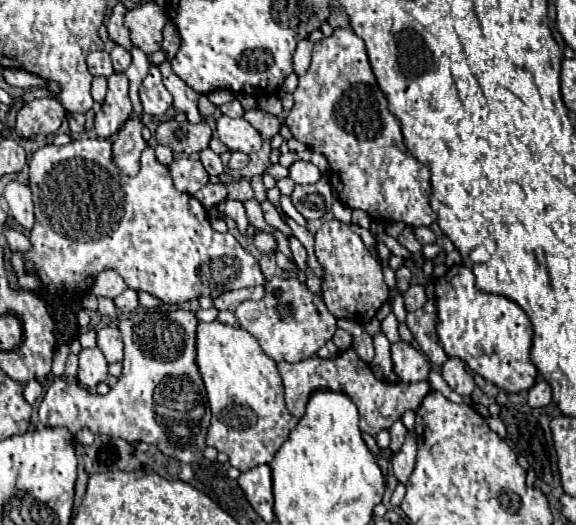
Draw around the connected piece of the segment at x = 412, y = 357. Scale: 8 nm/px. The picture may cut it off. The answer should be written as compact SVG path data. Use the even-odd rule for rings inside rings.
M404 341L394 343L392 345L392 361L394 361L394 371L402 383L424 381L430 375L428 359L410 343L404 343Z

